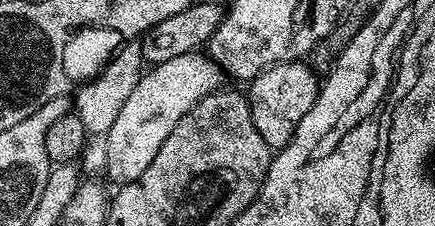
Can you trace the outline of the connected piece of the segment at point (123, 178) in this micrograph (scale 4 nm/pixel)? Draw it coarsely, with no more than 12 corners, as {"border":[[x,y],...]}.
{"border":[[204,53],[149,66],[110,125],[106,168],[138,181],[198,101],[221,90]]}

